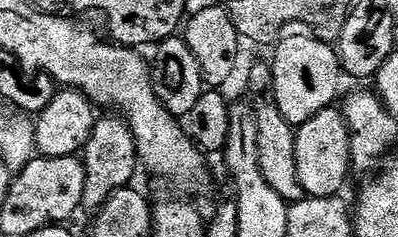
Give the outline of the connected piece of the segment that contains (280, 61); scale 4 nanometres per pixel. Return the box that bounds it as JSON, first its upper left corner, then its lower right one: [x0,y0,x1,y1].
[269,34,341,129]

